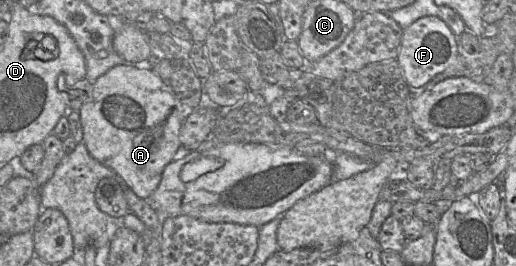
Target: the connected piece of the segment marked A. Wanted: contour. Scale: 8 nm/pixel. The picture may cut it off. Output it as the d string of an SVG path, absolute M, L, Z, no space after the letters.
M130 63L112 67L92 83L91 96L80 108L80 119L89 154L119 175L138 197L146 199L157 189L163 170L181 146L179 133L184 119L179 116L174 96L152 67L138 68Z

